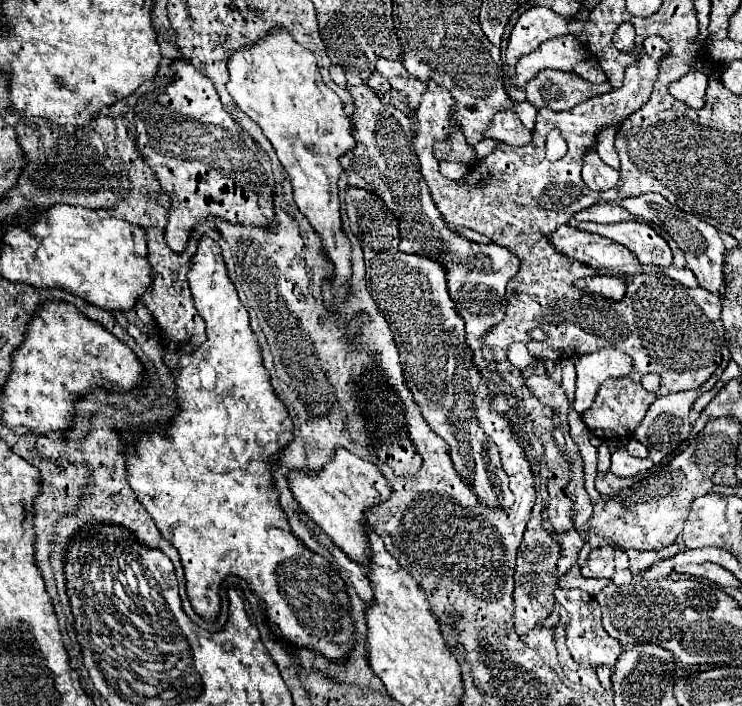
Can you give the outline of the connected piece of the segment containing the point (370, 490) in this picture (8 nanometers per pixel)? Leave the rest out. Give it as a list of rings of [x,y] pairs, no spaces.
[[[344,447],[334,449],[334,457],[320,469],[312,473],[304,473],[300,469],[292,469],[288,475],[288,487],[298,501],[300,509],[356,563],[366,565],[368,559],[368,539],[364,533],[366,511],[390,495],[390,485],[380,473],[380,469],[346,451]]]

